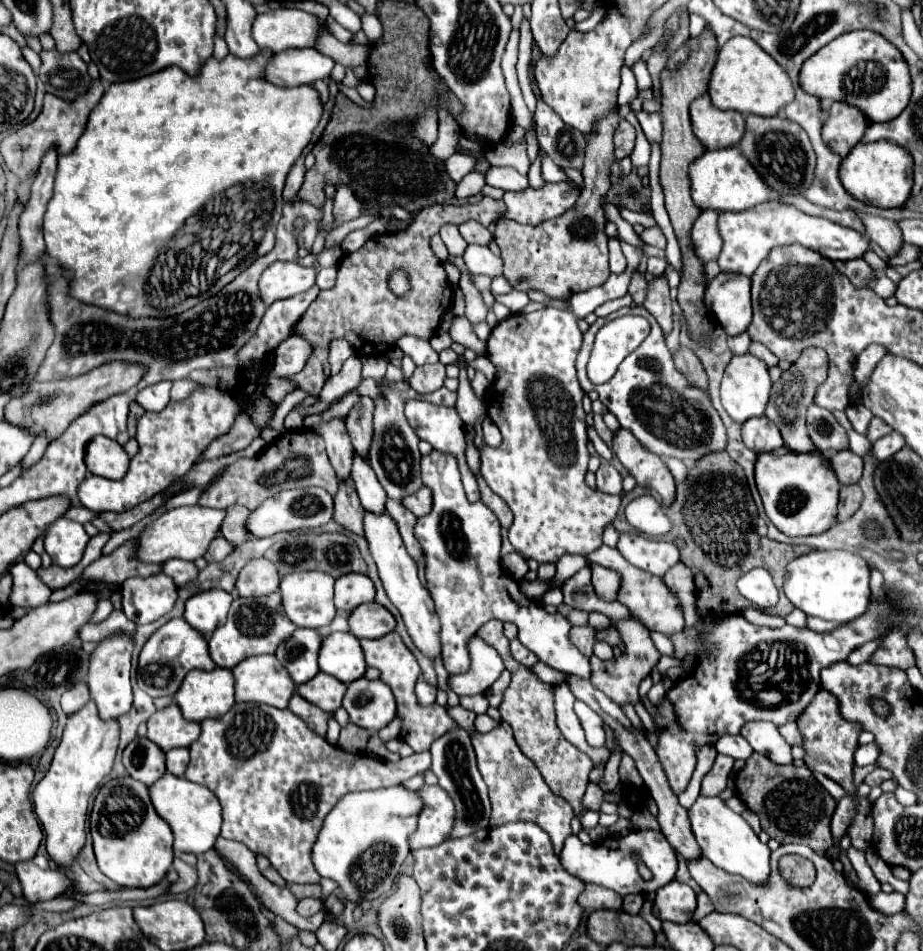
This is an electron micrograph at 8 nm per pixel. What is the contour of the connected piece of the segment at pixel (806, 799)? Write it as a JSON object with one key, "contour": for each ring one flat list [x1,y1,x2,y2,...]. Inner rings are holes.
{"contour":[[753,753,747,765,735,775,735,791,741,801,761,817,763,831,779,843,803,843,819,853,833,847,829,823,837,801,817,783,809,767,773,765,773,761]]}

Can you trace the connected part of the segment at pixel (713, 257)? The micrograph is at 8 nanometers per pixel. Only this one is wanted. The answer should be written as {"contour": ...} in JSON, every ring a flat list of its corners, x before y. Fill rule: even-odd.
{"contour":[[703,211,691,227,693,251,699,261,717,261,721,251,721,237,717,231,717,211]]}

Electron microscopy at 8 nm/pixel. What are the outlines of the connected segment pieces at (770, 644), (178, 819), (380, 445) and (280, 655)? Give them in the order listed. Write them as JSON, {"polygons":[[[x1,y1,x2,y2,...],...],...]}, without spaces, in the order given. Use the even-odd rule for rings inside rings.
{"polygons":[[[887,587,883,588,883,602,877,602,871,597,867,611,849,621,843,623,841,627,829,631,829,633,815,633,807,627,793,627,793,625,785,625,781,629,767,629,767,627,757,627,751,625,749,621,745,621,743,615,729,615,719,619,717,623,707,625,707,633,701,637,709,647,713,647,713,653,705,653,697,659,695,663,695,671,687,677,681,679,679,683,675,683,675,687,665,695,665,699,659,703,659,715,655,717,657,725,661,727,661,735,659,735,659,745,657,745,657,757,667,773,669,785,675,793,685,791,687,783,691,781,693,769,695,769,695,745,701,743,709,743,711,735,721,737,725,733,739,733,739,729,743,727,743,723,747,721,771,721,777,727,789,723,789,721,797,721,797,717,803,713,803,709,811,703,811,699,817,695,817,691,821,689,821,679,819,673,825,665,833,665,837,661,845,661,847,655,855,649,859,649,861,645,879,639,881,635,885,635,887,631,903,625,907,619,907,615,895,607,891,603,891,593],[827,637,835,639,835,645,831,645,827,641],[751,687,751,691,763,691,763,689,777,689,781,697,777,697,779,701,771,703,771,705,759,705,755,699,747,699,743,697,743,691,747,691]],[[165,773,157,783,149,787,149,795,155,811,169,823,173,831,173,837,175,837,173,847,177,851,197,855,213,847,221,829,221,805,209,789,205,789,199,783,187,781,185,777,175,777,171,773]],[[365,357,363,359,363,379,373,377,379,383,379,389,383,391,383,399,375,401,375,413,373,413,375,435,373,435,373,443,371,443,371,451,369,451,369,465,377,473,377,479,383,485,387,497,391,497,395,501,403,501,405,497,409,497,409,493,415,493,415,489,421,489,421,485,423,485,421,453,417,447,419,437,417,437,417,433,413,433,413,429,409,427,409,423,403,415,405,399,419,397,419,393,413,391,403,381,381,385,381,379,385,379,387,365,389,365,389,359,383,359,383,357]],[[297,629,287,641,283,641,277,647,275,657,289,671,295,685,301,685,319,671,317,665,319,647,321,637,313,629]]]}

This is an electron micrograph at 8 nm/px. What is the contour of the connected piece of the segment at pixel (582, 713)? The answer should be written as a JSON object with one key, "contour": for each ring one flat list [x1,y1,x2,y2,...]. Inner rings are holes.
{"contour":[[576,700,574,703,574,711,581,721,581,727,585,731,585,737,587,737,587,743,591,747,603,747,604,746,604,728,603,720,597,713,591,710,585,703,581,703,580,700]]}

